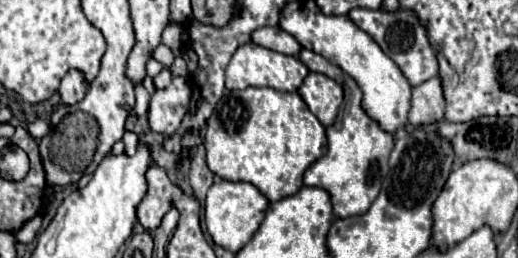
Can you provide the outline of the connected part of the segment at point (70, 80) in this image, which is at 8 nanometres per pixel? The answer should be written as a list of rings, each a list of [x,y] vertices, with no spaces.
[[[73,69],[69,71],[63,79],[61,79],[61,87],[59,87],[59,93],[61,93],[61,101],[65,105],[73,105],[77,101],[81,101],[85,97],[85,91],[87,91],[89,83],[85,79],[85,75],[81,75],[81,71]]]

